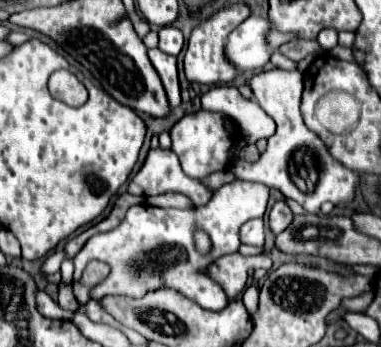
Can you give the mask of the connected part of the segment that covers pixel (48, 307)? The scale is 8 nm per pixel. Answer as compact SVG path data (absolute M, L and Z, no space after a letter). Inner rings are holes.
M39 290L37 294L37 302L39 302L39 312L47 318L61 318L61 320L71 320L75 312L71 310L63 310L49 294L45 294L43 290Z

